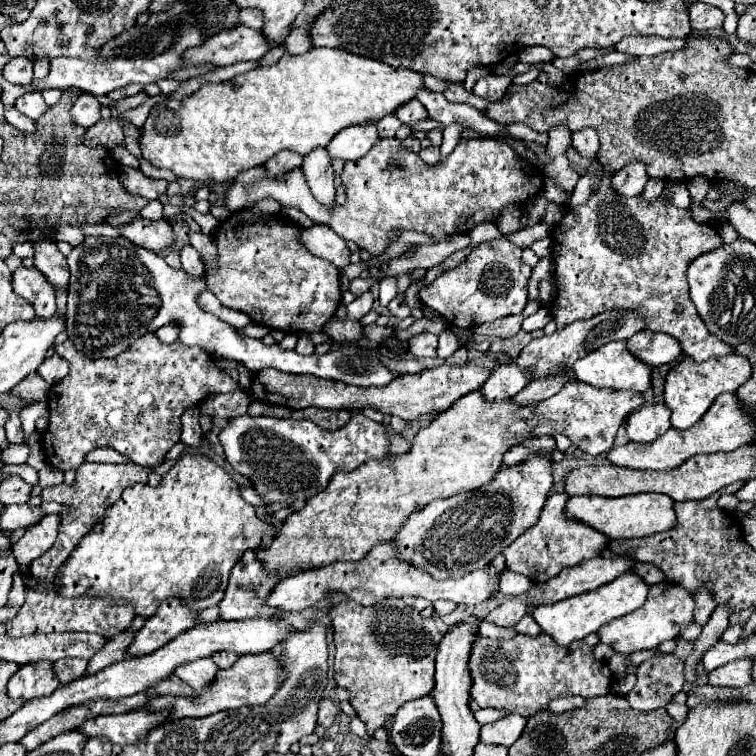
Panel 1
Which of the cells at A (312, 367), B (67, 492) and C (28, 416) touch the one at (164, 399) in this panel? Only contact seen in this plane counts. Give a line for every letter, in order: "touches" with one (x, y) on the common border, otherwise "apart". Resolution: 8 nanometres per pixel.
A: touches (105, 357)
B: touches (141, 466)
C: touches (48, 408)

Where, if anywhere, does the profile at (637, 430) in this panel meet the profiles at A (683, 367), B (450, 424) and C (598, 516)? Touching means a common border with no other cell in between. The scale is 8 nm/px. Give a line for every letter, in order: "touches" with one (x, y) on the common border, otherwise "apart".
A: touches (670, 412)
B: touches (632, 410)
C: apart

